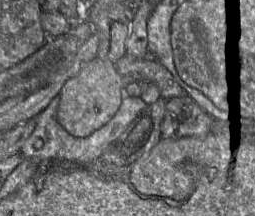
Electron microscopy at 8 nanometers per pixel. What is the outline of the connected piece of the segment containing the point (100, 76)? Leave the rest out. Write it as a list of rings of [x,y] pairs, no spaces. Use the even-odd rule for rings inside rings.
[[[95,57],[61,89],[57,120],[70,135],[88,137],[111,120],[124,95],[122,77],[118,74],[115,63]]]

